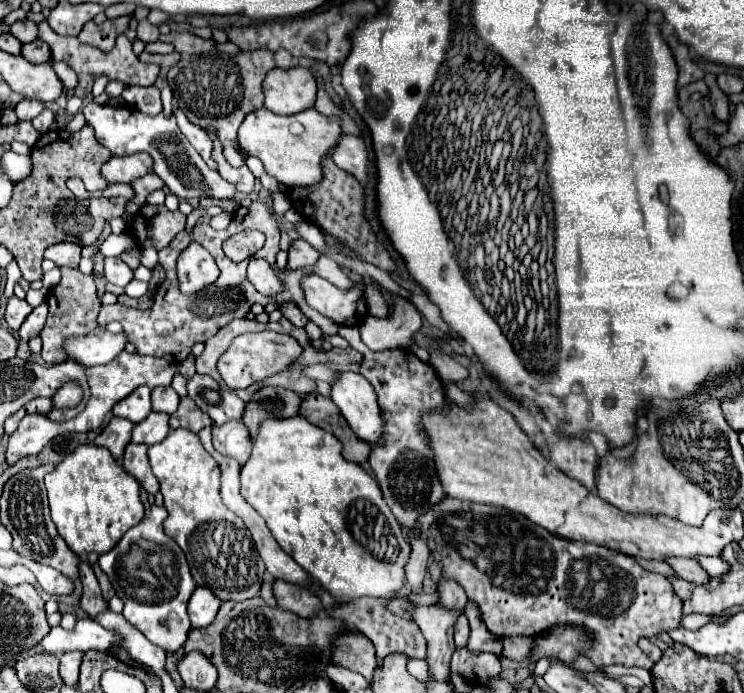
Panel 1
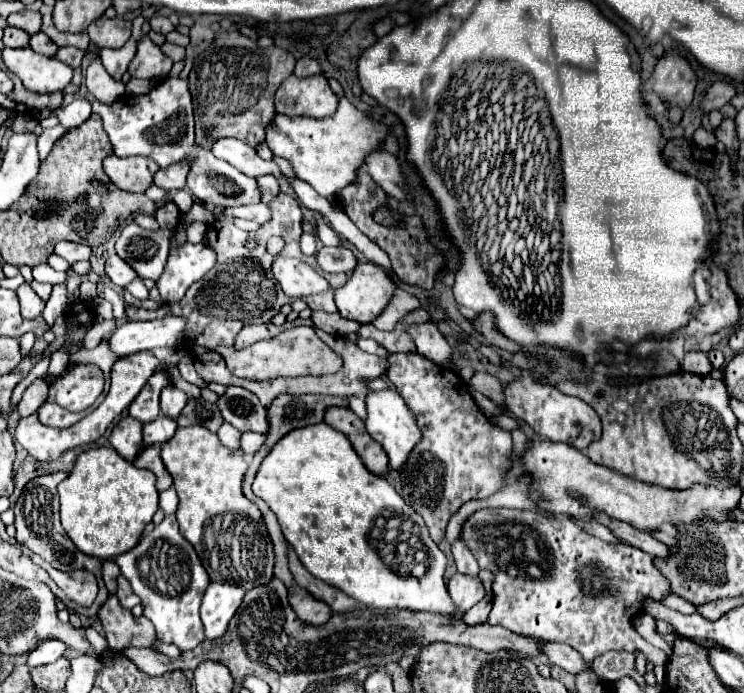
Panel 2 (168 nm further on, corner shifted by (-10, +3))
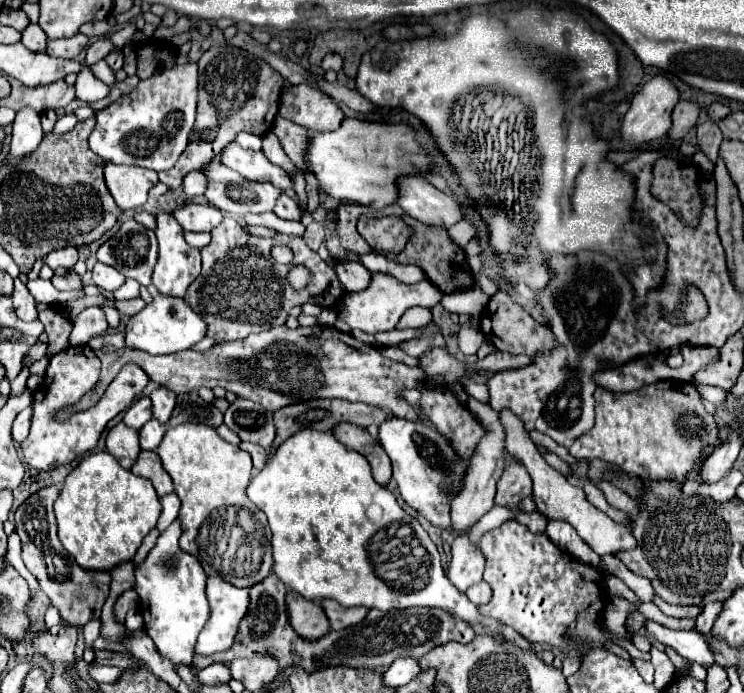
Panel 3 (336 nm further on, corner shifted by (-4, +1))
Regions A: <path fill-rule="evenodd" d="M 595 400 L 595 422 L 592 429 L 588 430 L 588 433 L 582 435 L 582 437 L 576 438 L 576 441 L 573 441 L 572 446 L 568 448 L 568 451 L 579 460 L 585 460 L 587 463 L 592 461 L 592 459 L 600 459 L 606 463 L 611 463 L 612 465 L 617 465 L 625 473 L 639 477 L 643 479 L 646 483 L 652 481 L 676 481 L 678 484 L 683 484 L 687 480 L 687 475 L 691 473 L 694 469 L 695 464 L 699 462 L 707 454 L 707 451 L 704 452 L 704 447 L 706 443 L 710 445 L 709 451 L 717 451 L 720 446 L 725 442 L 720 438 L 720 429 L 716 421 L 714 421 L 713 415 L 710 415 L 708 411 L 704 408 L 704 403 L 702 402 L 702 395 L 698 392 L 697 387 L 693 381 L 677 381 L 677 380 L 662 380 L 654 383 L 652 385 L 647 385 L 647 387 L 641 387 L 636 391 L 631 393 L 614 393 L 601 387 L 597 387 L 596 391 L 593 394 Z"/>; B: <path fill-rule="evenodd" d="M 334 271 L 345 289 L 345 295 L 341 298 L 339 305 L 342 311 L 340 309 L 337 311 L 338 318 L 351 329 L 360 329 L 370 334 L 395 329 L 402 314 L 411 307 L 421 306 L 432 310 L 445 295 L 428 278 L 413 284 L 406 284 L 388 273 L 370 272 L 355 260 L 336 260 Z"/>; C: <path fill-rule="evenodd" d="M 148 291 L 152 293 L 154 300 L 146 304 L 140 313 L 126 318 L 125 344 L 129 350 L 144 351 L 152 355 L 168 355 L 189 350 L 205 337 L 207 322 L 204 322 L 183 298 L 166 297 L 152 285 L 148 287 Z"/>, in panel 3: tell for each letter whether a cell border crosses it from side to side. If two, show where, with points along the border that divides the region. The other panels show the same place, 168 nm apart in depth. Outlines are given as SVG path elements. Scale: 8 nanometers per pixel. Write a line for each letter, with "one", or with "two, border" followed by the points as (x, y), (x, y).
A: one
B: two, border (371, 272), (370, 280), (366, 287), (358, 291), (345, 292)
C: one

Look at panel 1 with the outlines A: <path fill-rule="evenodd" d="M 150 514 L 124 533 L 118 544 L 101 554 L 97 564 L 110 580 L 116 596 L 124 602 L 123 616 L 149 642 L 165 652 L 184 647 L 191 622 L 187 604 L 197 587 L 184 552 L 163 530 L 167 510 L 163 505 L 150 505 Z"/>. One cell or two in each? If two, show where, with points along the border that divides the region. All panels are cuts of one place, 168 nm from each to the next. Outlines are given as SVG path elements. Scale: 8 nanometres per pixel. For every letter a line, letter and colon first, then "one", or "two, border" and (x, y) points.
A: one

